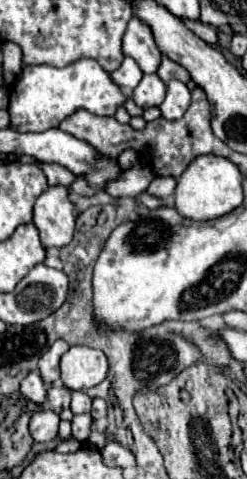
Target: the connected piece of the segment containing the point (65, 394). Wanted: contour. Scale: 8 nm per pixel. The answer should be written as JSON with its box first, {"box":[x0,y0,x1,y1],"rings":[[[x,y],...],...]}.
{"box":[47,385,71,413],"rings":[[[53,385],[47,391],[47,409],[61,413],[65,407],[71,405],[71,391],[63,385]]]}

